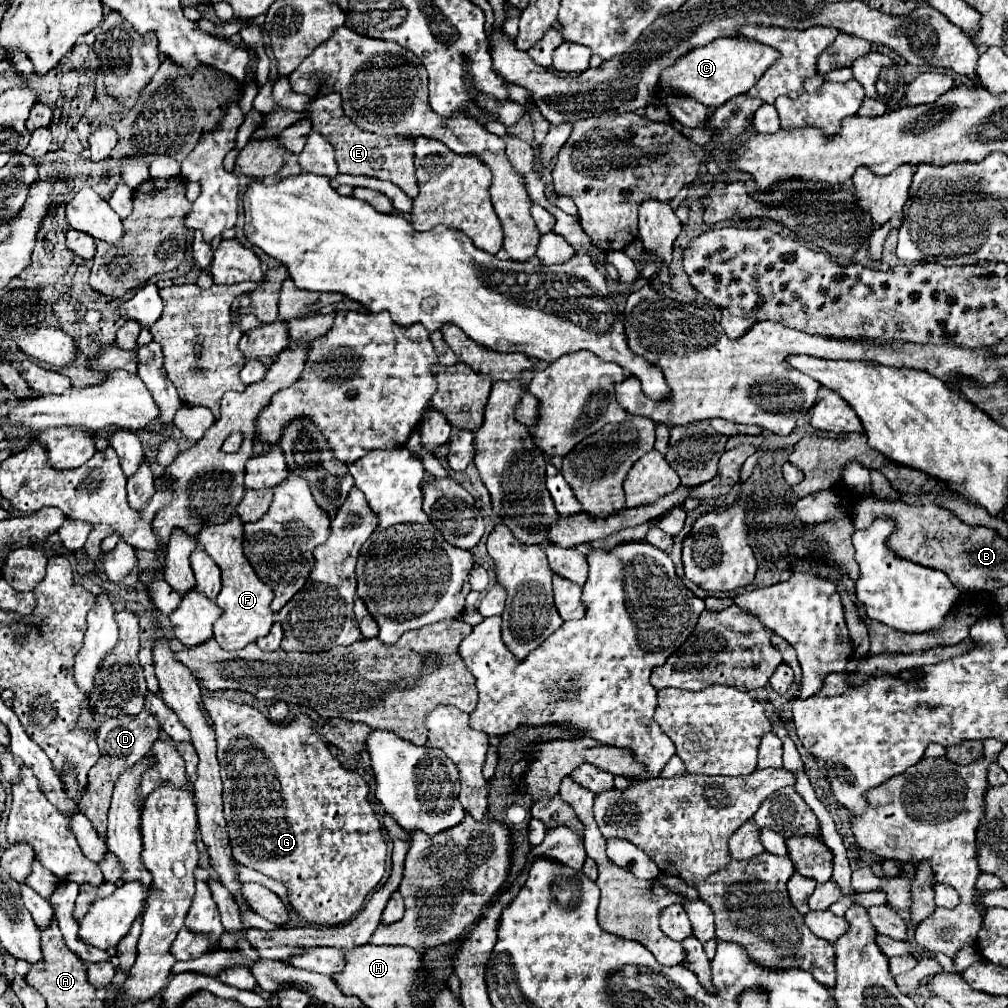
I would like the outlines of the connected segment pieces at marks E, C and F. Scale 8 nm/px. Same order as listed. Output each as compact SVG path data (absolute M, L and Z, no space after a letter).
M330 93L324 97L318 97L312 101L310 109L304 109L302 113L294 113L292 109L274 109L272 113L266 115L264 125L258 127L250 139L254 137L266 137L266 133L282 133L288 125L294 125L294 119L310 119L312 127L322 133L328 143L334 147L334 157L338 163L338 173L348 173L348 175L370 175L378 179L392 181L398 185L408 197L418 195L418 185L414 177L414 141L406 137L382 137L376 133L366 133L358 129L344 113L342 113L342 103L338 93Z
M732 37L716 39L708 45L688 51L672 67L666 67L658 81L658 91L670 91L672 95L692 97L706 107L718 107L724 105L728 99L746 93L762 77L762 73L776 61L776 57L776 49L760 45L756 41L736 41Z
M234 515L228 523L202 529L202 533L198 535L202 549L218 563L222 571L222 591L218 593L216 605L224 611L224 615L214 625L214 639L226 651L242 649L248 643L254 643L258 637L266 637L266 633L270 633L270 627L274 625L274 611L270 609L274 593L266 583L258 579L242 553L242 527L244 523Z

